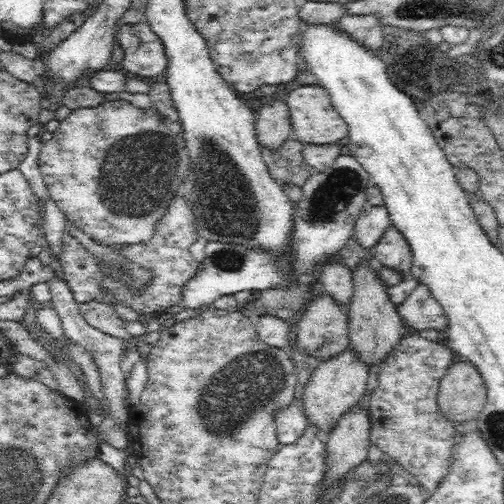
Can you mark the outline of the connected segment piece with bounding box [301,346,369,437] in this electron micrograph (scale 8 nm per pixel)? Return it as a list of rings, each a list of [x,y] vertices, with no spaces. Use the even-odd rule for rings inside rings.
[[[350,346],[343,353],[322,360],[305,386],[302,396],[302,409],[308,417],[308,424],[316,425],[324,437],[328,436],[343,414],[356,406],[365,394],[368,378],[368,365],[360,361],[360,357],[354,353],[354,349],[350,349]]]

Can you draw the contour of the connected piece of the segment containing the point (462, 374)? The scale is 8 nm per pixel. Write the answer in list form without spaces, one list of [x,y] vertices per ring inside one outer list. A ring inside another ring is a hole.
[[[454,362],[438,386],[438,407],[452,423],[475,419],[487,401],[484,379],[472,363]]]

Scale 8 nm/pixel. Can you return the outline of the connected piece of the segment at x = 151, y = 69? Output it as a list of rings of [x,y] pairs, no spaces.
[[[147,21],[120,24],[115,38],[124,49],[122,65],[128,72],[145,78],[162,74],[168,68],[164,43]]]

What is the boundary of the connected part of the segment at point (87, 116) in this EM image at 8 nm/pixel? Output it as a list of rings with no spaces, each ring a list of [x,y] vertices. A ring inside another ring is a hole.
[[[114,100],[104,102],[99,106],[72,109],[72,113],[66,119],[60,121],[60,126],[53,133],[52,138],[48,142],[42,142],[38,167],[40,167],[43,181],[50,193],[50,199],[64,212],[68,222],[72,222],[76,228],[80,228],[92,239],[102,244],[128,245],[145,243],[155,236],[156,228],[158,228],[162,216],[165,215],[166,209],[183,186],[191,162],[183,135],[172,130],[155,108],[140,109],[130,102]],[[132,190],[136,192],[136,198],[132,198],[132,194],[130,194]]]

